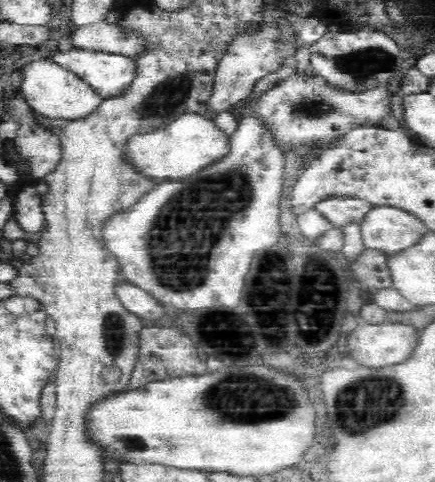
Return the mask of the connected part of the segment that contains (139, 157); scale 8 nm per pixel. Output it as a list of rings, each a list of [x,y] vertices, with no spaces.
[[[181,115],[169,128],[133,139],[128,153],[136,167],[145,171],[145,175],[157,179],[185,179],[222,163],[223,159],[232,154],[231,143],[232,135],[221,131],[209,116]]]

